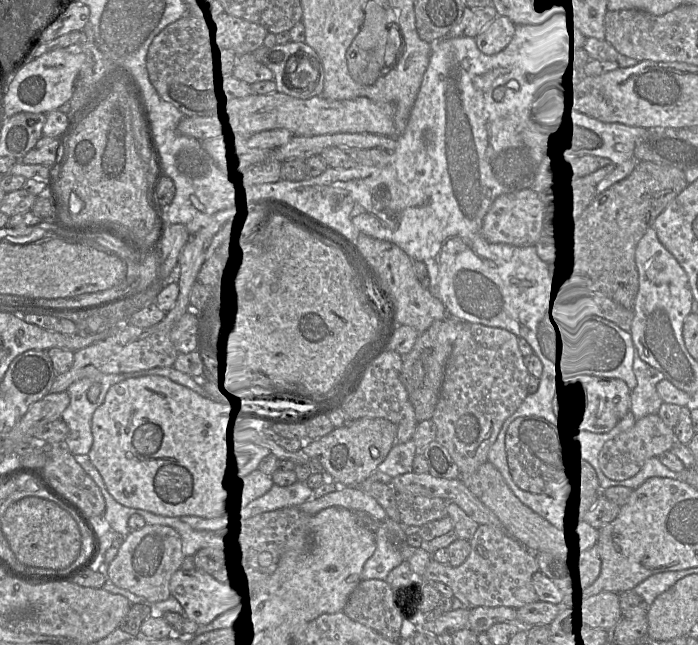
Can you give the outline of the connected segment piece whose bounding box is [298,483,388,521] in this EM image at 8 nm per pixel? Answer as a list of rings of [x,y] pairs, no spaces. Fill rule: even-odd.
[[[336,483],[335,491],[319,498],[308,500],[298,508],[308,515],[314,515],[332,506],[341,506],[350,511],[365,512],[379,521],[384,521],[388,517],[385,510],[375,499],[358,488],[348,487],[342,483]]]

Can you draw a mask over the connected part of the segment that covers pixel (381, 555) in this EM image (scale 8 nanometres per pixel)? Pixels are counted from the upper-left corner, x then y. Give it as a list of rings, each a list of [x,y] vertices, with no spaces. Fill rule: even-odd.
[[[385,526],[378,527],[373,533],[375,550],[363,564],[360,580],[383,580],[391,569],[403,561]]]

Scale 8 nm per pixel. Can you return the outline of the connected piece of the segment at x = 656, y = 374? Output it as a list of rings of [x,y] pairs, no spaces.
[[[637,350],[634,354],[633,372],[637,386],[631,392],[631,412],[636,420],[651,414],[658,414],[663,400],[657,392],[657,384],[665,379],[659,370],[644,362]]]

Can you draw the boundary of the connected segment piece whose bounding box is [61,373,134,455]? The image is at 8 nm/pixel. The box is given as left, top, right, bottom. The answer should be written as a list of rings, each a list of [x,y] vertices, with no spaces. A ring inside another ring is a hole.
[[[102,373],[77,380],[68,387],[71,400],[61,419],[69,427],[64,445],[73,455],[88,455],[93,444],[91,422],[95,410],[104,402],[112,385],[129,378],[134,378],[133,373]]]

